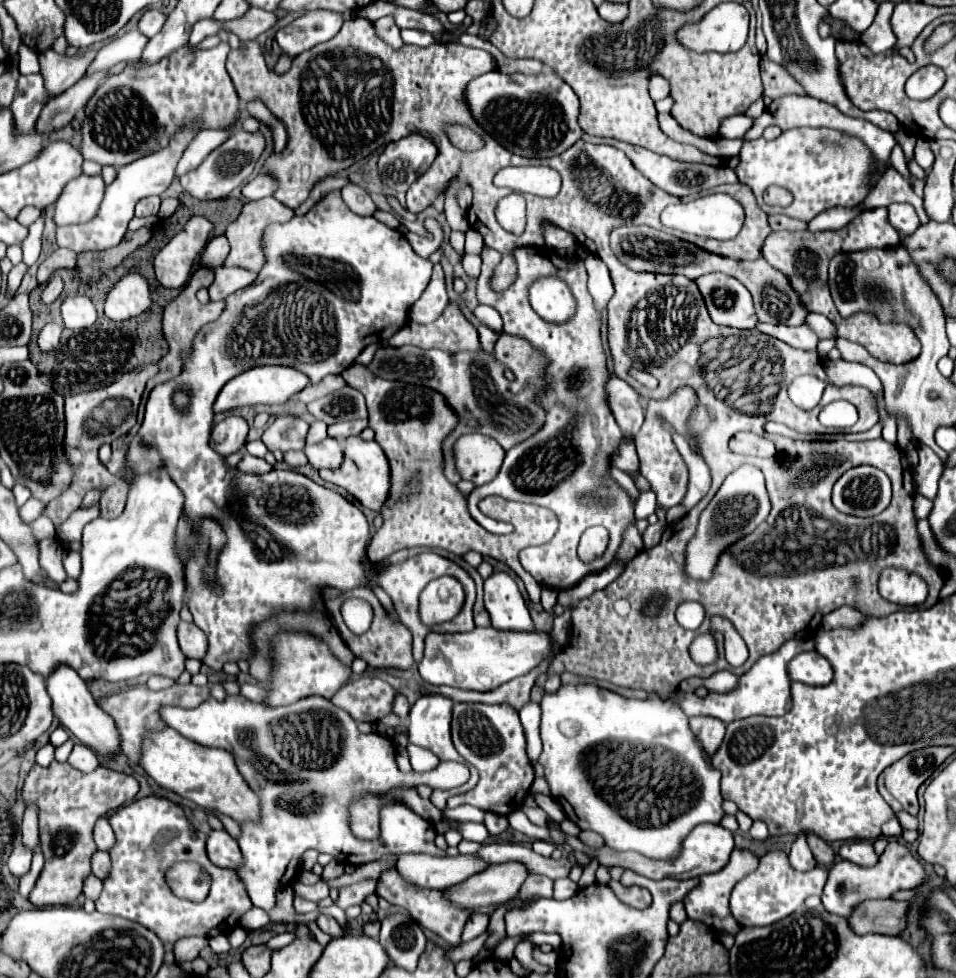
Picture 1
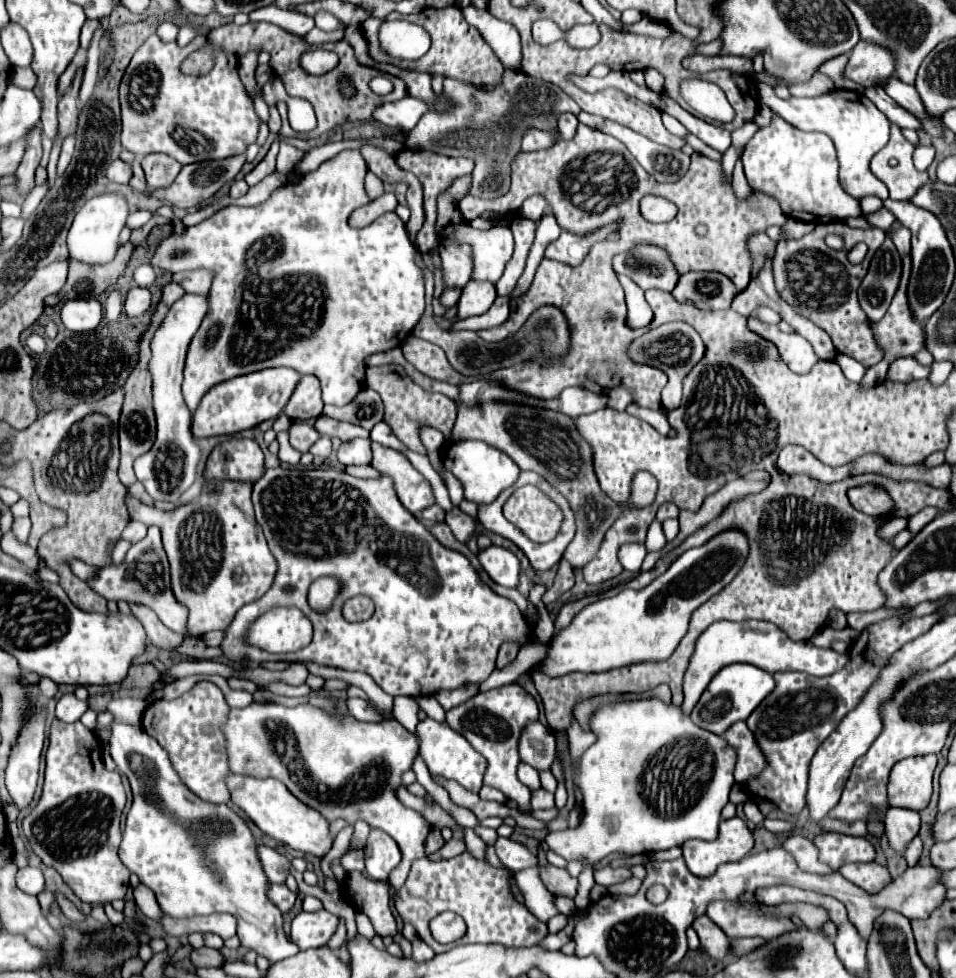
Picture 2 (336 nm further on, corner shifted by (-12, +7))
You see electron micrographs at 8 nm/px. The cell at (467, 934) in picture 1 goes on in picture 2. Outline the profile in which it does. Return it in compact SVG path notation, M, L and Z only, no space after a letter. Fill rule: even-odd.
M461 853L449 861L429 861L427 857L413 863L407 883L395 893L395 907L405 923L411 923L419 937L435 951L445 953L465 943L499 943L503 947L533 947L547 935L547 925L537 921L527 907L519 905L509 889L509 871L495 869L489 863L473 859L469 853ZM443 911L455 911L467 923L467 933L455 943L441 945L431 937L429 921Z

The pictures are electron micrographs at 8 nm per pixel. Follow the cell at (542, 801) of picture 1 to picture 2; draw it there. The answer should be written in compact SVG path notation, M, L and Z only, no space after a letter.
M539 721L525 727L519 741L521 761L529 763L537 771L549 771L551 761L555 759L555 735L549 727Z

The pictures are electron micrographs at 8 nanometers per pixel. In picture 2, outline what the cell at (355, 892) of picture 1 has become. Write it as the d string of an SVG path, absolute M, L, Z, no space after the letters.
M371 829L365 845L365 871L371 879L387 879L389 873L401 863L399 847L387 833Z

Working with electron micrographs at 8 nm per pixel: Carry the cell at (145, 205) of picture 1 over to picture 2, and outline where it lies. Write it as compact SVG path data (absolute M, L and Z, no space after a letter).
M153 153L143 157L141 167L145 171L145 179L147 179L147 193L151 195L155 189L163 189L167 185L171 185L171 181L175 181L175 177L181 171L181 163L173 161L171 157L163 155L163 153Z

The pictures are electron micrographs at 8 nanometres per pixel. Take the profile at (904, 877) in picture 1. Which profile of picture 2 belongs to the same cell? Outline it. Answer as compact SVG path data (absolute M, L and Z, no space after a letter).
M791 835L791 837L783 843L783 849L789 851L789 853L795 857L797 865L799 865L803 871L821 873L821 875L833 873L833 869L819 859L819 849L817 849L815 843L813 843L811 839L807 839L807 837Z

